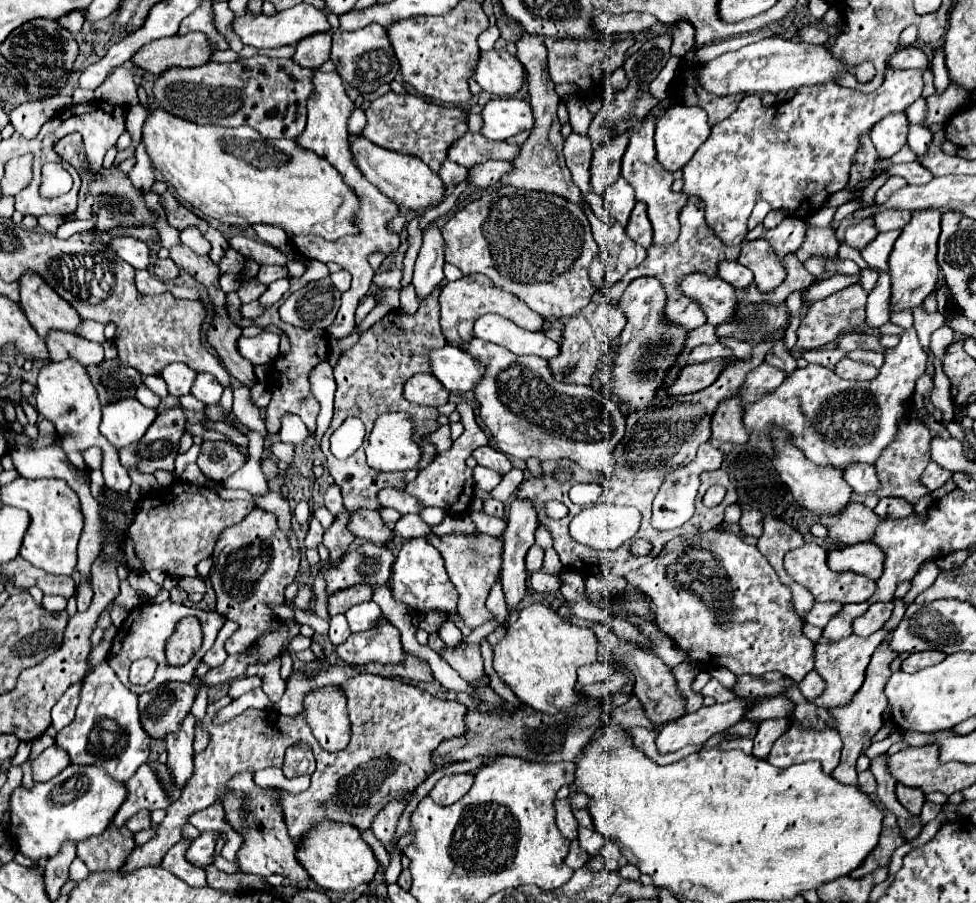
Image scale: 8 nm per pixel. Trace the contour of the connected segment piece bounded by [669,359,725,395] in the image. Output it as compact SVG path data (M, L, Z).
M721 359L687 365L687 367L681 371L681 375L679 375L679 379L675 381L675 385L669 389L669 393L671 393L671 395L697 393L697 391L709 387L711 383L715 383L723 369L725 369L725 361L721 361Z

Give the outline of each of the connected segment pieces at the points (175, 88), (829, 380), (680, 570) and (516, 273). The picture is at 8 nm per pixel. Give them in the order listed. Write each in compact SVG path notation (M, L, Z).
M255 55L251 59L241 59L235 63L205 63L191 69L169 69L169 73L157 77L153 95L157 105L165 111L189 119L193 123L213 123L223 127L241 127L249 125L259 131L265 139L295 139L305 131L307 117L307 99L313 91L313 71L303 69L291 59L271 59L265 55Z
M893 311L891 321L903 327L905 333L901 335L899 345L885 353L885 365L873 381L845 381L837 377L835 371L821 365L797 369L775 393L765 397L765 401L759 401L753 409L745 409L743 423L749 431L749 443L773 457L767 433L771 425L775 425L787 429L793 435L793 443L819 465L837 465L839 469L845 469L849 461L865 461L873 465L885 445L893 441L897 419L905 415L903 405L911 401L915 379L925 373L927 363L927 353L913 329L913 311Z
M713 529L703 535L675 537L669 541L669 545L665 545L661 555L639 567L635 573L629 573L625 579L649 595L657 625L691 659L699 663L725 667L735 675L761 675L767 671L779 671L797 683L813 669L813 643L803 635L805 623L795 613L791 589L779 581L777 573L757 547L747 545L733 533Z
M501 187L499 191L469 203L463 211L459 211L453 219L443 225L441 235L445 241L447 263L459 267L463 275L487 275L497 287L525 301L527 307L539 313L541 317L571 317L579 313L595 293L593 283L589 279L589 265L599 253L599 249L595 239L591 237L591 227L583 207L573 201L567 201L565 197Z

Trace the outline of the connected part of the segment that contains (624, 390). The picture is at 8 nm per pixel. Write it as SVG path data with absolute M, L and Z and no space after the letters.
M655 277L635 279L619 299L621 309L627 313L627 325L619 335L617 353L605 359L599 379L605 385L605 393L615 401L627 403L631 411L645 409L653 403L667 371L675 365L679 353L685 349L689 331L665 319L665 303L665 289Z

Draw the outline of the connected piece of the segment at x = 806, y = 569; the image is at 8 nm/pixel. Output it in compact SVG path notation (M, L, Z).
M807 543L799 549L793 549L785 555L785 569L787 573L805 589L811 591L811 595L815 597L815 601L839 601L839 603L861 603L865 599L869 599L875 591L875 581L861 577L857 573L833 573L827 565L825 565L825 549L815 545L815 543Z

